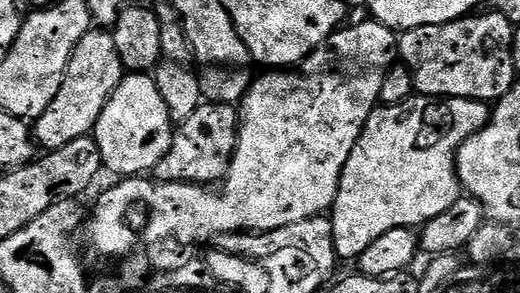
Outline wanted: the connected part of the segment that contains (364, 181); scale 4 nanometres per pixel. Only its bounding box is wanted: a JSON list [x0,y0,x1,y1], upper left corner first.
[330,94,490,261]

